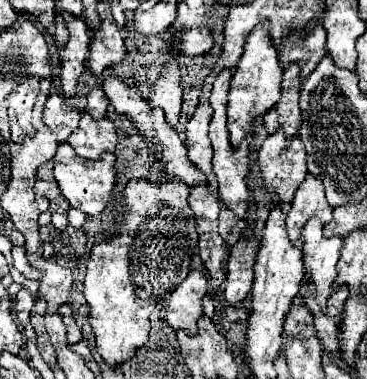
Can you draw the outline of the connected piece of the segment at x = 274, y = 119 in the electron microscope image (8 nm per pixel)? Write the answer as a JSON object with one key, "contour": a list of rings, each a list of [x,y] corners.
{"contour":[[[291,65],[283,73],[281,81],[281,99],[277,105],[263,117],[265,131],[277,133],[283,131],[287,137],[287,143],[299,133],[301,125],[301,109],[299,107],[299,91],[301,91],[301,79],[299,79],[299,67]]]}

